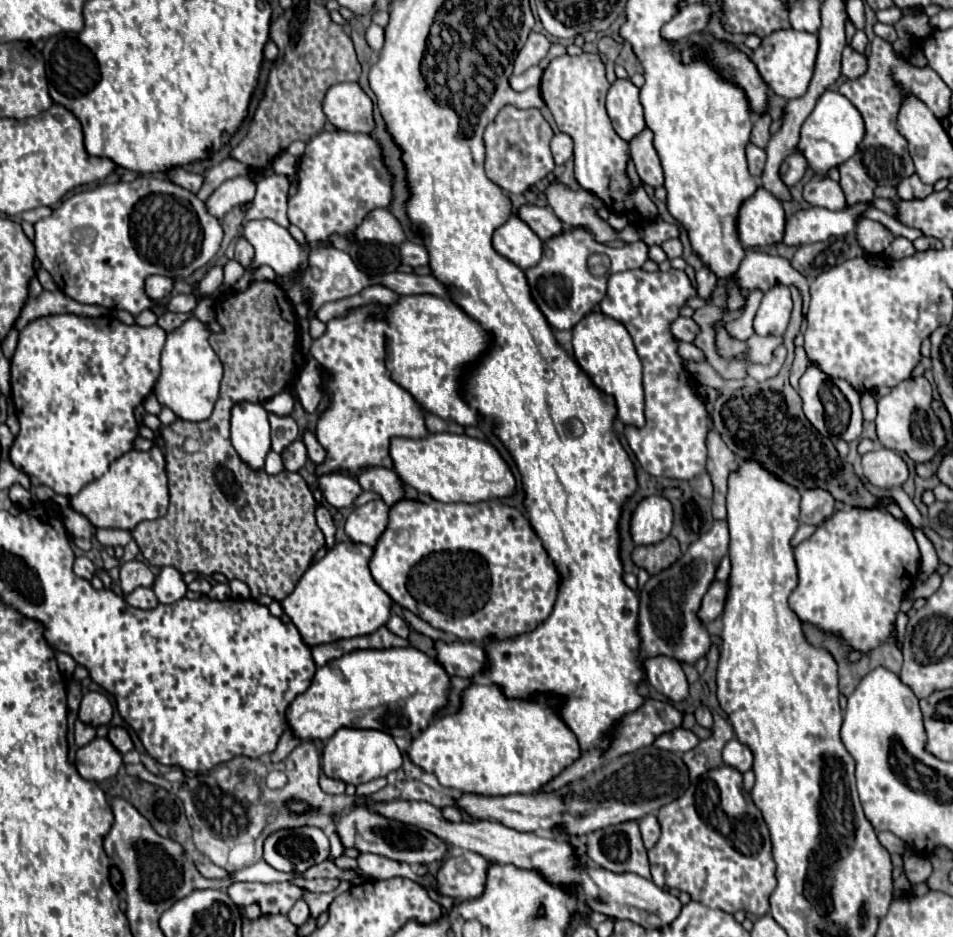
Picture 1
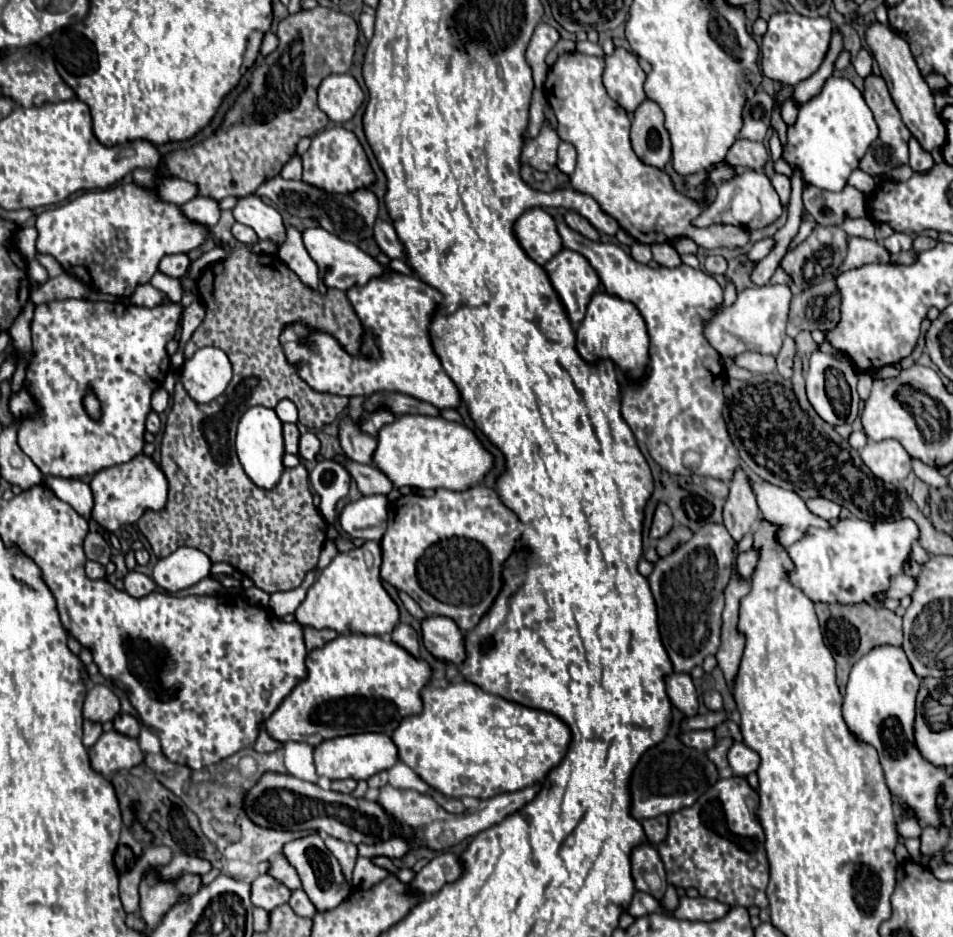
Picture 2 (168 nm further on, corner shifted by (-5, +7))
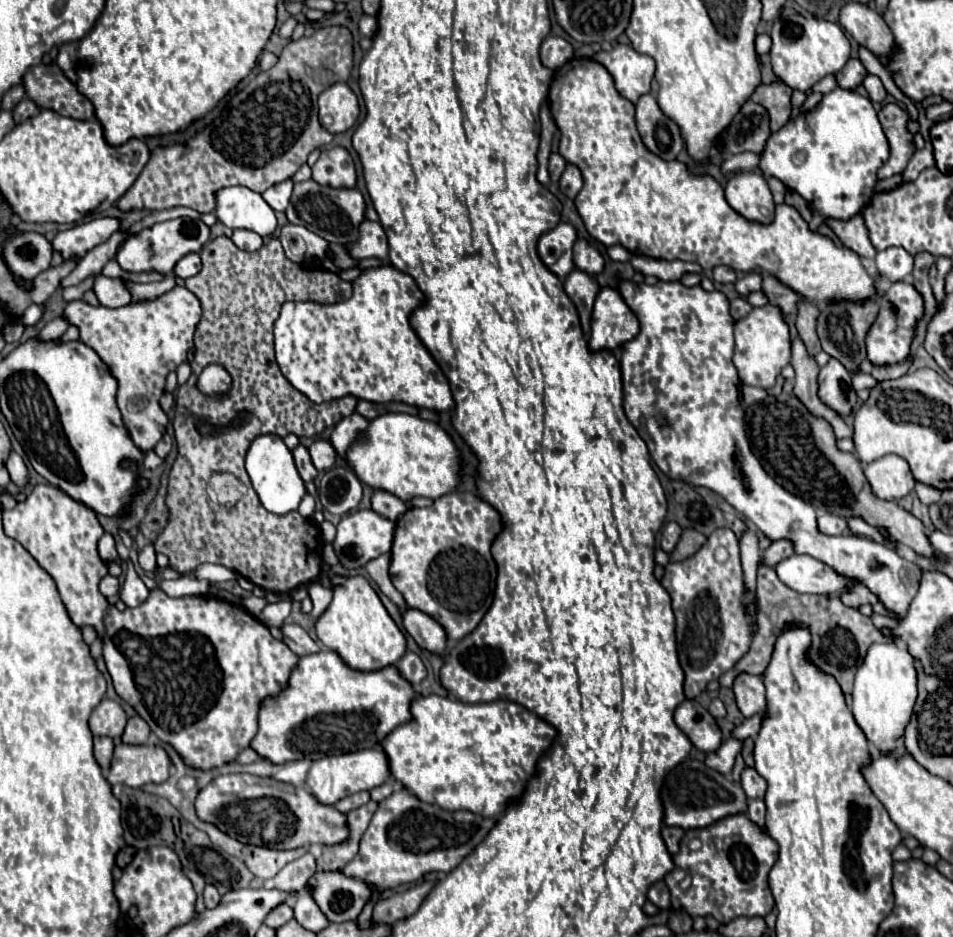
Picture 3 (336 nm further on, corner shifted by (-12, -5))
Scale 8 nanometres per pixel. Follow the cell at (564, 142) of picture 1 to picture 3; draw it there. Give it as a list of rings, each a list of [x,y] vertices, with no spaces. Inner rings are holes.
[[[569,163],[569,165],[565,167],[565,173],[561,175],[561,181],[559,181],[561,191],[563,191],[569,199],[575,199],[575,195],[577,195],[579,189],[581,189],[581,185],[583,185],[583,179],[581,179],[579,167],[573,165],[573,163]]]

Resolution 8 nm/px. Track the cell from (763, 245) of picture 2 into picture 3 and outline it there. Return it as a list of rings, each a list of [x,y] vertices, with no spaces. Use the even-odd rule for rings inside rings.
[[[751,271],[751,273],[743,275],[735,285],[737,285],[737,291],[739,291],[741,295],[749,295],[751,291],[761,289],[761,281],[763,281],[763,275],[761,275],[761,273]]]

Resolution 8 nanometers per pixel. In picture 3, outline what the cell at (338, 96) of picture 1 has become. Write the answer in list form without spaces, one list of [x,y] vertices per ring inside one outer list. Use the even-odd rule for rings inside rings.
[[[335,83],[319,97],[319,121],[331,133],[349,131],[359,119],[359,101],[347,83]]]

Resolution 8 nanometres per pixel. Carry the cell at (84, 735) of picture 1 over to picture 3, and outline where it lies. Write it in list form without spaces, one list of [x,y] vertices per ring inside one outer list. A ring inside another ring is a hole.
[[[95,737],[93,751],[95,751],[95,759],[101,765],[101,769],[107,771],[111,757],[113,757],[113,741],[109,737]]]

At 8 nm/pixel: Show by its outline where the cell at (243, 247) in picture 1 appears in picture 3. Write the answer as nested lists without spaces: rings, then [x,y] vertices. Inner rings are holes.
[[[235,229],[231,241],[243,251],[257,251],[263,245],[263,239],[257,233],[247,231],[247,229]]]

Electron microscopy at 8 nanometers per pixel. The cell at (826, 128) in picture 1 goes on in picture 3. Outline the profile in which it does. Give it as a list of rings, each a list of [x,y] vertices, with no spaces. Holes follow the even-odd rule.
[[[837,87],[823,95],[815,109],[799,113],[769,137],[759,167],[765,175],[781,179],[787,189],[797,191],[811,205],[813,218],[808,224],[816,231],[826,218],[849,219],[871,201],[877,169],[887,157],[889,143],[871,101],[857,91]]]

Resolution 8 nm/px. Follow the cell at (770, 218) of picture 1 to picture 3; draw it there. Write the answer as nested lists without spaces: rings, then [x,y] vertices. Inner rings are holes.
[[[745,171],[733,175],[725,187],[725,199],[747,221],[769,225],[775,217],[773,195],[759,173]]]

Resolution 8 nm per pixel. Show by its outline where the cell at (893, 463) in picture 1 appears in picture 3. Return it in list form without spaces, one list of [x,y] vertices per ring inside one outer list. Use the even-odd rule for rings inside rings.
[[[885,455],[865,467],[865,477],[873,493],[881,499],[901,499],[915,487],[915,477],[909,463],[899,455]]]

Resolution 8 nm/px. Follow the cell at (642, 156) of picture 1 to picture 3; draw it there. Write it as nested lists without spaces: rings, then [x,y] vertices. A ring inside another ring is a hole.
[[[643,95],[635,105],[635,121],[643,145],[663,161],[677,159],[683,149],[683,139],[673,121],[665,117],[653,95]]]

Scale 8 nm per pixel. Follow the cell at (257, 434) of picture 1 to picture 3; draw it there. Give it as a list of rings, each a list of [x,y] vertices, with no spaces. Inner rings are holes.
[[[267,433],[267,435],[255,437],[249,451],[247,451],[245,467],[247,467],[247,473],[251,477],[253,489],[257,491],[257,495],[267,511],[277,513],[277,515],[285,515],[285,513],[295,511],[299,507],[299,503],[305,495],[305,483],[295,469],[291,451],[287,449],[287,445],[283,443],[283,439],[279,435]]]

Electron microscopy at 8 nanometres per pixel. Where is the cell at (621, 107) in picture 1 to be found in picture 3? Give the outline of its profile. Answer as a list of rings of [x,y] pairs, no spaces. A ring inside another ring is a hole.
[[[617,45],[609,53],[595,53],[593,59],[613,75],[615,87],[621,97],[637,103],[641,95],[649,93],[651,79],[655,75],[655,61],[649,55],[641,55],[627,45]]]

